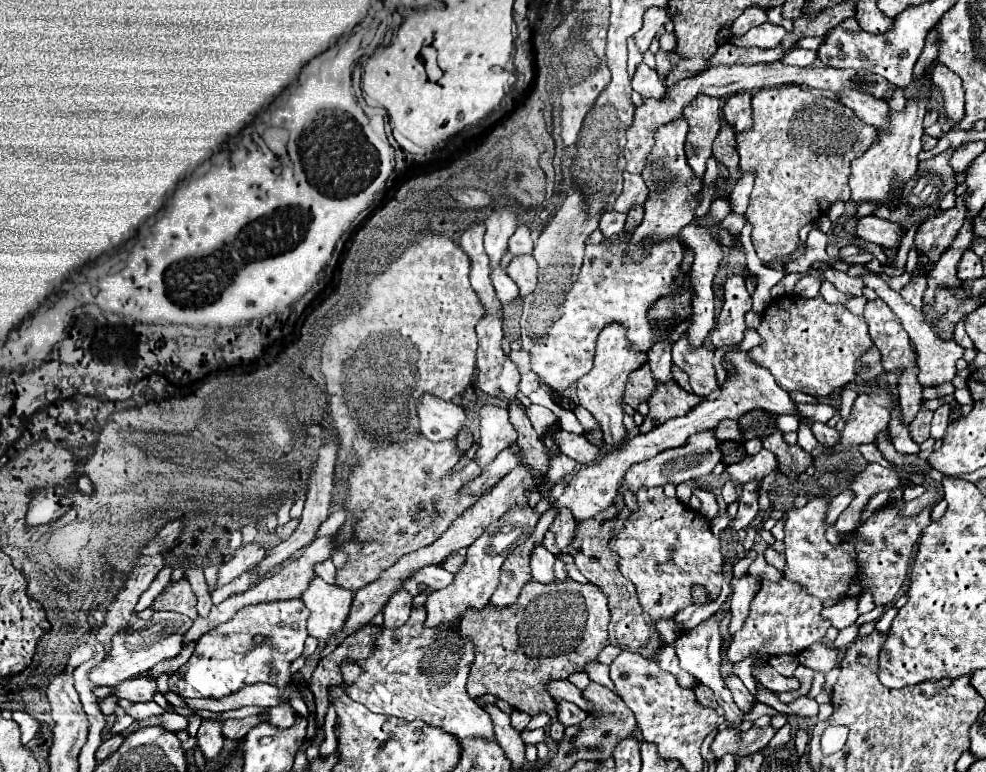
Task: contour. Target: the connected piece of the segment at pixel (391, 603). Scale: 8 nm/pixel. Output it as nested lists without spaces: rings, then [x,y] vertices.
[[[397,590],[385,604],[383,616],[385,616],[385,628],[399,628],[411,612],[411,594],[407,590]]]

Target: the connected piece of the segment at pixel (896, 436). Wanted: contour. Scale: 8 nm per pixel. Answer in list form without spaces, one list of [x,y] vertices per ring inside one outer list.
[[[901,408],[891,413],[888,431],[895,449],[902,454],[915,454],[920,451],[918,444],[911,438],[909,429],[903,424]]]

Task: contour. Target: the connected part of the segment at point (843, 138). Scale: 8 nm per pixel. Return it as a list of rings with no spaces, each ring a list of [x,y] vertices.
[[[787,84],[787,86],[779,86],[779,88],[763,88],[763,90],[757,90],[753,94],[753,126],[741,134],[735,134],[735,140],[737,140],[737,152],[739,152],[739,166],[741,166],[741,172],[743,174],[749,174],[753,172],[755,176],[755,188],[751,192],[751,198],[749,198],[749,208],[745,212],[745,218],[747,222],[751,224],[751,242],[753,242],[753,248],[759,256],[759,260],[763,262],[771,262],[773,258],[777,256],[789,256],[797,250],[797,246],[801,244],[799,240],[799,230],[809,224],[809,222],[817,222],[823,214],[827,214],[831,202],[837,202],[837,200],[843,200],[847,202],[851,198],[849,194],[849,166],[851,166],[851,160],[853,158],[859,158],[861,154],[865,154],[869,150],[869,146],[875,142],[877,138],[877,130],[869,124],[863,124],[859,120],[853,122],[853,110],[847,110],[843,104],[835,102],[835,100],[829,100],[829,98],[823,98],[823,96],[813,96],[811,92],[805,92],[801,90],[797,84]]]

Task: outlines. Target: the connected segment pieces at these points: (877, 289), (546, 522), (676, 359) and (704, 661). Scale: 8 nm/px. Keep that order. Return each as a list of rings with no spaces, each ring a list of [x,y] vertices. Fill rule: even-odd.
[[[855,264],[855,266],[851,266],[851,268],[847,270],[847,274],[853,276],[853,278],[863,278],[863,284],[865,284],[867,288],[871,288],[871,290],[895,312],[895,316],[901,320],[901,324],[903,324],[903,328],[907,330],[907,334],[909,334],[909,338],[911,338],[911,342],[913,342],[913,346],[915,346],[915,352],[917,352],[917,368],[919,368],[919,372],[923,372],[923,374],[921,374],[921,384],[923,384],[923,386],[937,386],[937,384],[941,384],[941,382],[951,382],[951,380],[955,378],[955,374],[957,374],[955,362],[963,356],[965,350],[963,350],[961,346],[957,346],[955,340],[941,340],[941,338],[929,328],[929,324],[923,320],[923,314],[921,314],[919,310],[915,310],[911,304],[907,304],[907,302],[901,298],[899,292],[891,290],[889,284],[887,284],[883,278],[871,274],[865,266]]]
[[[553,508],[547,510],[547,512],[541,516],[541,520],[539,520],[535,532],[529,536],[529,540],[527,540],[525,544],[517,546],[515,552],[511,552],[511,554],[507,556],[507,560],[505,560],[503,566],[501,566],[499,586],[497,586],[497,590],[493,592],[491,604],[495,604],[495,606],[509,606],[509,604],[513,604],[513,602],[517,600],[517,596],[519,596],[523,584],[531,580],[531,568],[529,568],[531,550],[533,550],[537,544],[543,542],[543,536],[545,536],[545,532],[549,530],[549,526],[551,526],[551,522],[555,520],[555,516],[557,516],[557,508],[555,508],[555,510],[553,510]]]
[[[681,336],[673,346],[673,364],[679,366],[683,372],[689,374],[689,384],[693,394],[707,396],[713,390],[717,390],[715,384],[715,370],[713,370],[713,350],[707,350],[705,346],[691,350],[685,342],[687,338]]]
[[[707,618],[705,622],[701,622],[697,628],[689,630],[689,632],[683,632],[677,642],[673,644],[675,650],[677,650],[677,658],[679,658],[679,664],[683,670],[691,672],[701,684],[709,686],[713,692],[715,692],[715,700],[717,704],[725,710],[725,718],[729,722],[731,728],[737,728],[739,722],[741,722],[741,710],[737,708],[737,704],[733,702],[733,696],[729,692],[729,688],[725,686],[725,682],[721,680],[719,676],[719,664],[721,664],[721,632],[717,630],[717,622],[713,622],[713,618]]]

